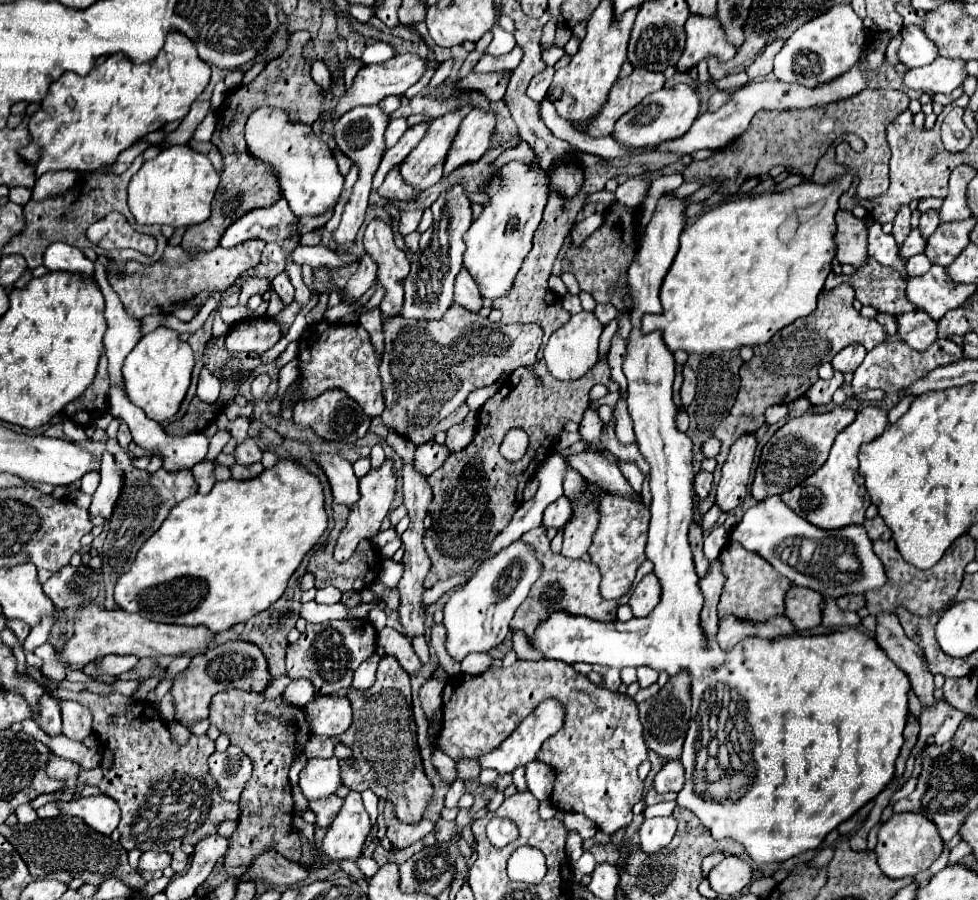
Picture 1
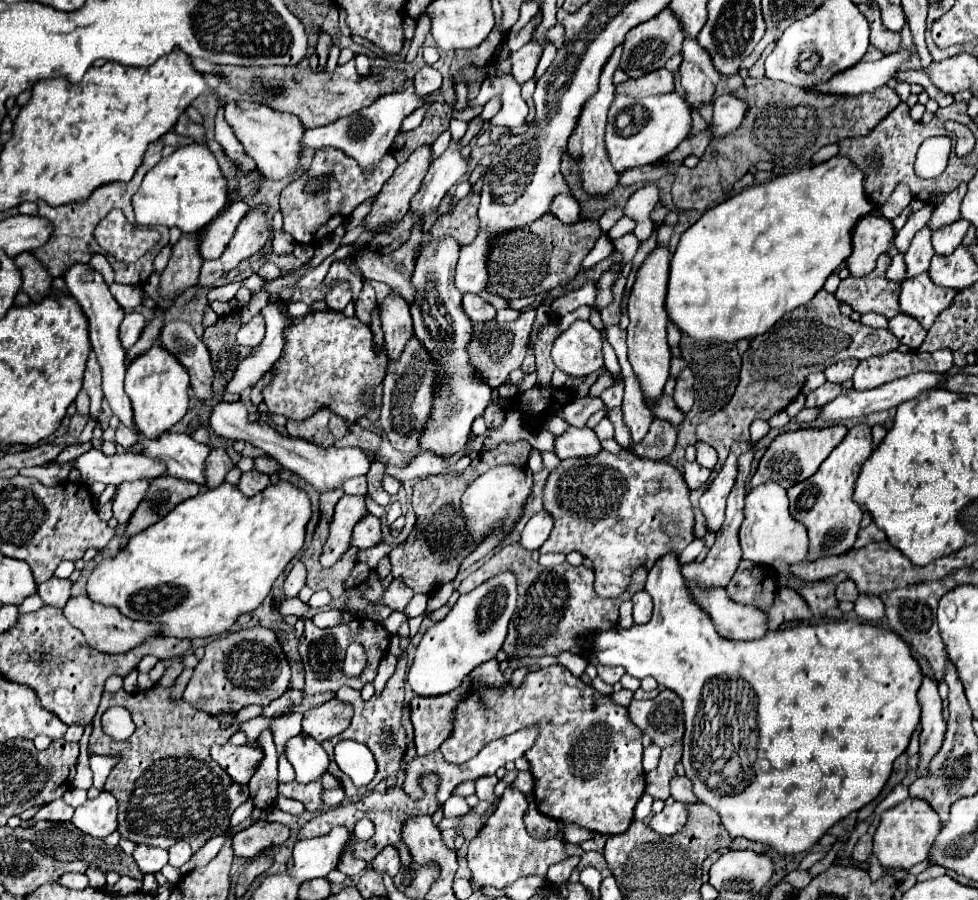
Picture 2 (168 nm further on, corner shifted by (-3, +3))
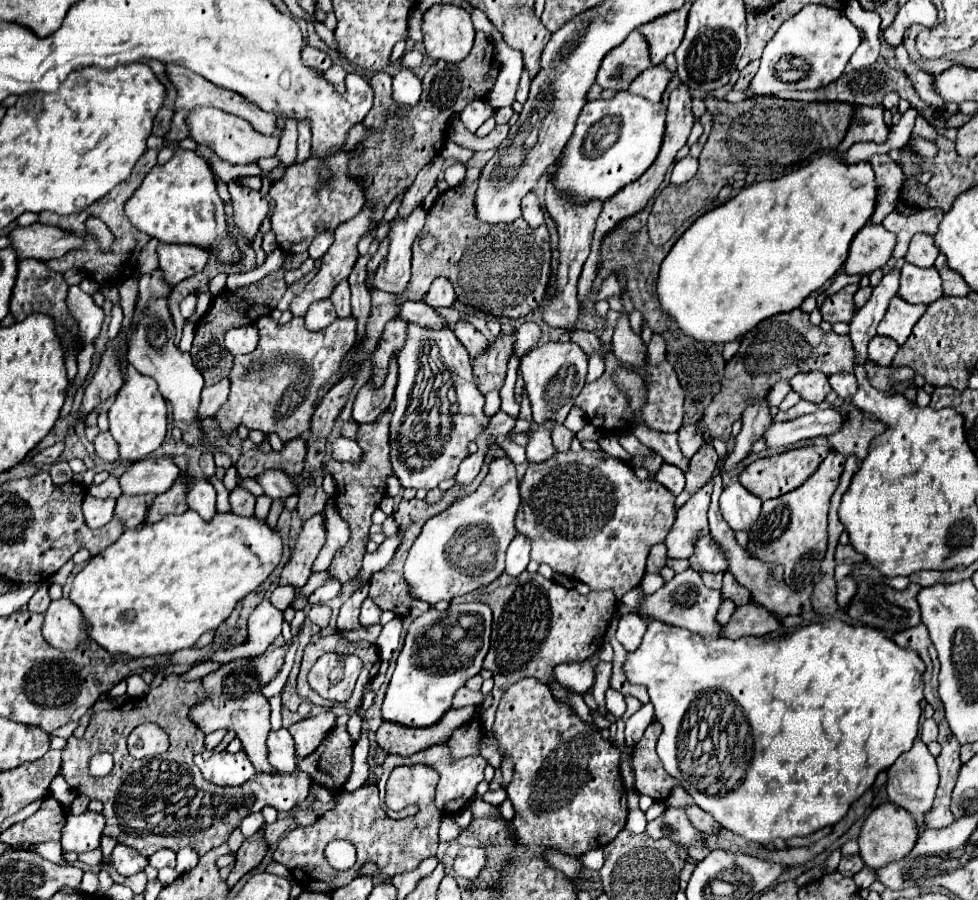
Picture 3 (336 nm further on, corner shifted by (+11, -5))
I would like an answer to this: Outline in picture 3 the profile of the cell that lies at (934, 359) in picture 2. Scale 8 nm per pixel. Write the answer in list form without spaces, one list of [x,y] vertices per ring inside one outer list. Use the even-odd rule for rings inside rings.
[[[836,372],[836,374],[832,374],[832,376],[828,376],[828,382],[830,382],[830,386],[832,386],[832,390],[842,398],[842,400],[846,400],[846,398],[852,398],[854,396],[854,392],[856,392],[856,378],[854,378],[854,374],[852,372]]]

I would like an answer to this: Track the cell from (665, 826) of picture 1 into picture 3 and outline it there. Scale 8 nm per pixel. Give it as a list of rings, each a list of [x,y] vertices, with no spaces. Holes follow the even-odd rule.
[[[666,808],[662,816],[648,822],[646,832],[656,840],[668,838],[674,844],[680,844],[682,848],[688,850],[688,856],[696,862],[700,862],[710,852],[702,834],[688,820],[684,808]]]

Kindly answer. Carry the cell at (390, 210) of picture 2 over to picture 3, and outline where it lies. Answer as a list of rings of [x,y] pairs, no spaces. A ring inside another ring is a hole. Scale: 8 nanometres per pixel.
[[[364,206],[358,216],[354,216],[352,220],[348,220],[348,222],[344,222],[344,224],[340,224],[340,226],[336,228],[336,240],[334,240],[334,244],[330,246],[330,250],[322,256],[322,264],[320,264],[318,274],[306,284],[304,292],[292,300],[292,304],[290,304],[292,316],[302,318],[302,316],[308,312],[310,304],[314,304],[314,302],[318,302],[318,300],[324,300],[324,298],[330,298],[330,294],[334,292],[334,288],[338,286],[338,282],[344,280],[344,278],[348,278],[348,274],[352,272],[352,266],[354,266],[354,262],[356,262],[356,258],[358,258],[356,244],[358,244],[358,240],[360,240],[364,234],[368,234],[370,218],[372,218],[372,208]]]

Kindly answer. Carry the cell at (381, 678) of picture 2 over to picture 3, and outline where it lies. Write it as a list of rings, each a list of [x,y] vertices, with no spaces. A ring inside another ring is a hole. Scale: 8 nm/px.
[[[352,714],[346,728],[348,728],[348,734],[352,734],[352,740],[358,742],[360,734],[362,734],[362,718],[360,718],[360,714]]]

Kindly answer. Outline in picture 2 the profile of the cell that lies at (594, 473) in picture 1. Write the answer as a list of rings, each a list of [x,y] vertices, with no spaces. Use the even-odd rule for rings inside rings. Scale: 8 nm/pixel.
[[[570,426],[566,430],[566,434],[558,436],[556,438],[556,456],[560,460],[566,460],[566,458],[586,458],[586,456],[594,456],[602,450],[600,446],[600,440],[596,438],[594,430],[590,428],[574,428]]]

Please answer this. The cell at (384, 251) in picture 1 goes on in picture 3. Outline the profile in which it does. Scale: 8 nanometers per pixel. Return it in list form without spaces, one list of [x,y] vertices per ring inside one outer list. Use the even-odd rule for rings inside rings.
[[[396,360],[390,362],[390,372],[382,384],[382,388],[374,390],[372,384],[366,384],[360,388],[354,408],[352,408],[352,418],[358,424],[366,424],[372,420],[378,420],[382,412],[386,412],[394,400],[394,388],[398,382],[398,364]]]

